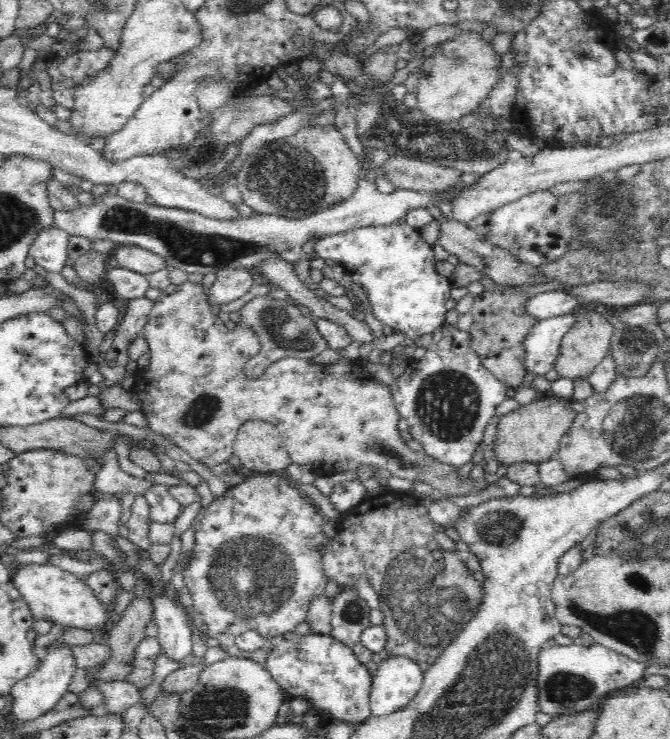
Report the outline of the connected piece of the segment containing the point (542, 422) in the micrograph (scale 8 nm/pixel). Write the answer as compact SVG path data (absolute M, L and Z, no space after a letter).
M555 395L551 398L534 400L499 417L493 445L495 459L499 464L512 466L520 462L532 462L539 465L550 460L557 452L561 438L572 426L574 417L577 415L568 403L569 399Z

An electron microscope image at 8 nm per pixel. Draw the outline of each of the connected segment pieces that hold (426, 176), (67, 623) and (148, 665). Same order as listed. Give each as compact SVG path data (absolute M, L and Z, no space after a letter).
M391 156L390 160L386 161L383 165L383 171L385 178L396 189L424 191L429 193L446 191L457 184L458 180L460 180L460 176L464 176L459 170L404 156Z
M18 564L12 570L12 583L28 604L35 620L48 620L54 625L102 633L111 609L104 607L82 577L77 577L52 564Z
M146 636L136 649L134 660L132 661L132 672L125 678L138 689L142 690L148 684L154 682L154 667L158 656L163 653L162 646L157 638Z

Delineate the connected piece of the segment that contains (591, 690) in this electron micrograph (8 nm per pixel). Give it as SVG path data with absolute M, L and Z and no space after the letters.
M594 643L592 646L546 645L538 656L540 711L553 717L593 710L612 692L635 685L643 678L646 666L619 652Z

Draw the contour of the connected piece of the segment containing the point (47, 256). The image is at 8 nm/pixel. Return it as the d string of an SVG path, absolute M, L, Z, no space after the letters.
M56 227L45 229L34 240L28 250L28 255L34 258L35 264L42 266L48 272L60 274L66 266L68 258L67 244L69 234Z

